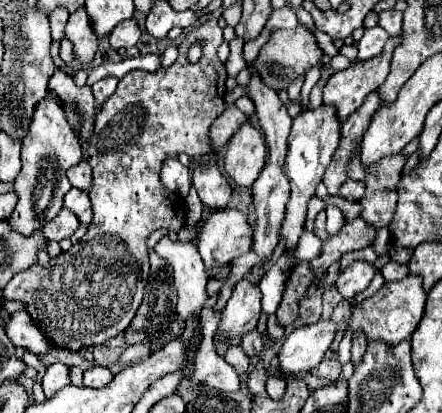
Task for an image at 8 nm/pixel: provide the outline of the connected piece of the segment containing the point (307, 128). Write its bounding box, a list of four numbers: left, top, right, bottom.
[281,104,341,250]

